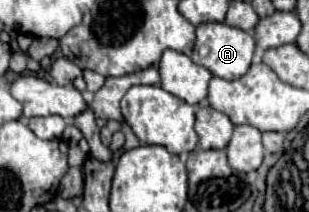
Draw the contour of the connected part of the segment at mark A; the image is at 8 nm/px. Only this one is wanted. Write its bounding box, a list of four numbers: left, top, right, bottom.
[191,23,255,79]

